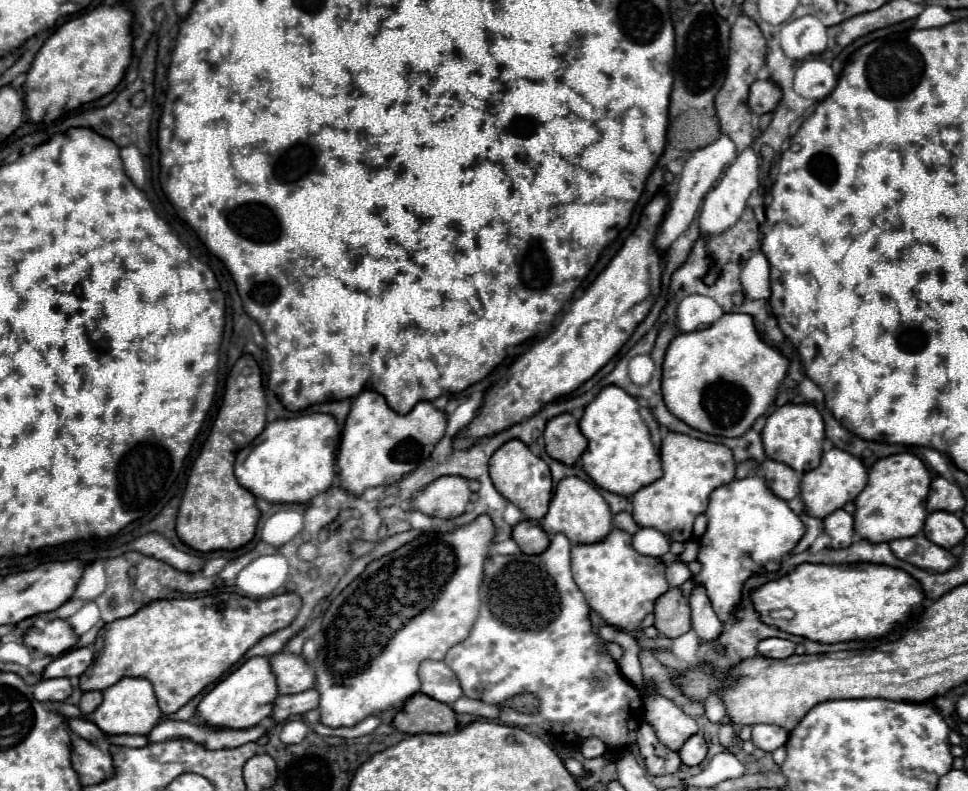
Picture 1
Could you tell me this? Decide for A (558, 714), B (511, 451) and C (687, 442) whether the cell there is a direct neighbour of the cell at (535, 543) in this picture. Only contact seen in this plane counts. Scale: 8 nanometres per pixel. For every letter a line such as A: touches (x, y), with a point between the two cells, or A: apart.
A: touches (537, 553)
B: touches (531, 520)
C: apart

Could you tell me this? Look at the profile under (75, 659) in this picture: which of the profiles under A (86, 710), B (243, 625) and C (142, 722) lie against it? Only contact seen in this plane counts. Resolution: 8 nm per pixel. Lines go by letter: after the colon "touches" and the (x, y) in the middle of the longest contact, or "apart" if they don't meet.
A: apart
B: touches (91, 662)
C: apart

